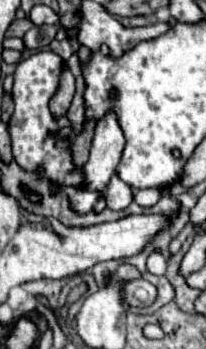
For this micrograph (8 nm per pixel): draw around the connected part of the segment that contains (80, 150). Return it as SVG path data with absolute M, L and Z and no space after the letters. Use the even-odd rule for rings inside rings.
M89 122L89 126L85 126L85 130L81 130L81 134L77 134L75 138L75 144L73 144L73 166L75 168L81 168L87 162L91 138L93 138L93 122Z

